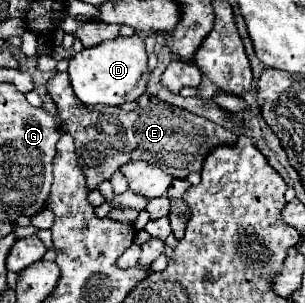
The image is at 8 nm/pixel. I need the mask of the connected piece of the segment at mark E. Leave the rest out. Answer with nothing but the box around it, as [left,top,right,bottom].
[46,72,238,190]

